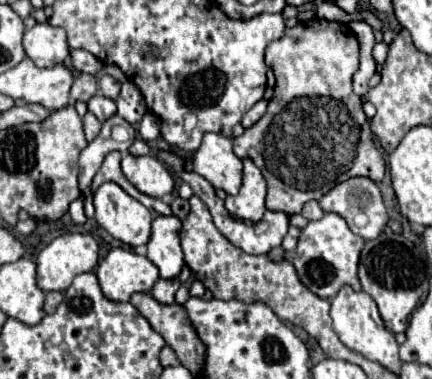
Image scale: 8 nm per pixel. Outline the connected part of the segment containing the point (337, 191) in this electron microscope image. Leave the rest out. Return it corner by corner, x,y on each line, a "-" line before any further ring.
352,177
352,179
344,181
344,183
338,183
318,203
320,203
322,211
336,213
336,215
344,217
346,223
348,223
348,227
356,235
360,235
362,239
366,239
366,241
368,239
376,239
384,231
384,227
388,223
388,211
386,211
382,193
380,193
378,185
372,179
368,179
368,177

